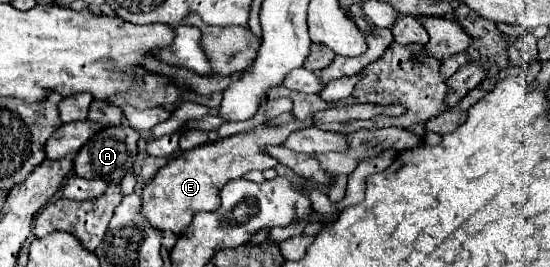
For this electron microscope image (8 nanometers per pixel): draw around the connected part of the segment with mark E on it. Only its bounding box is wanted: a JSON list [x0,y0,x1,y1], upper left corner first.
[141,120,311,236]

